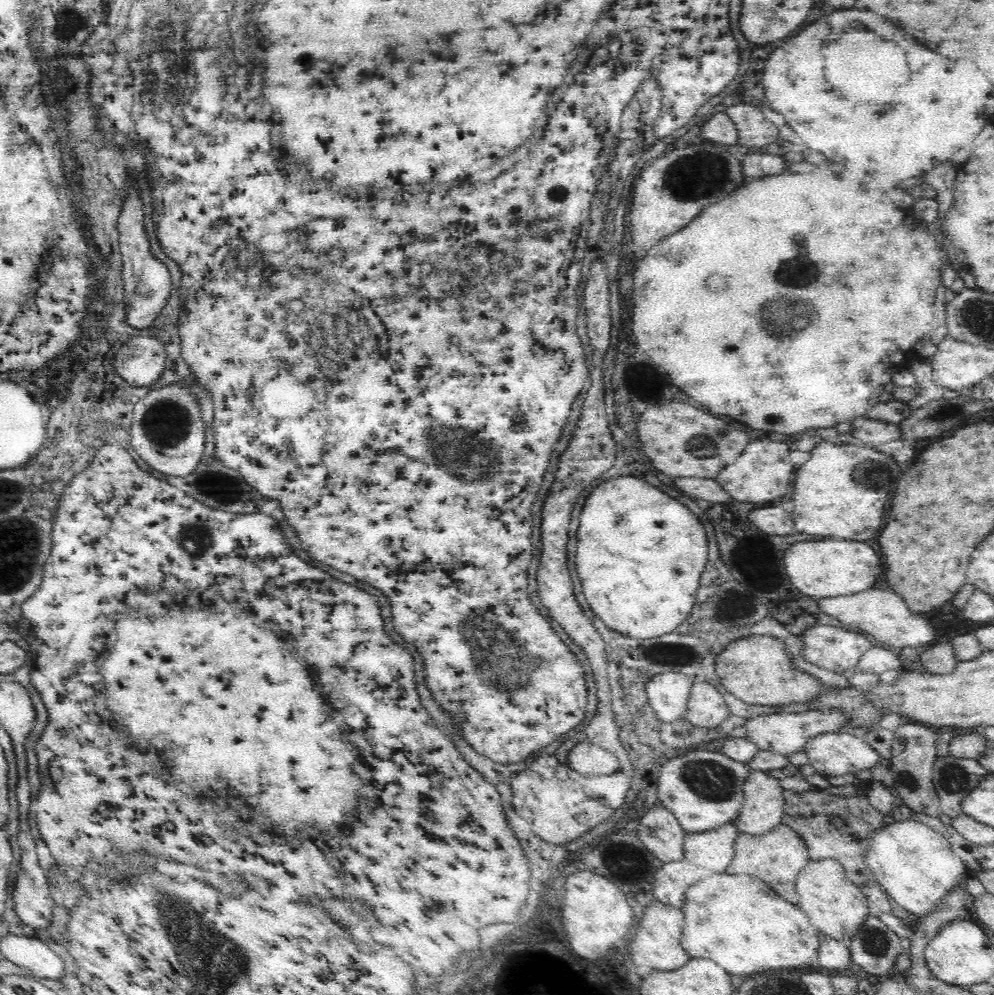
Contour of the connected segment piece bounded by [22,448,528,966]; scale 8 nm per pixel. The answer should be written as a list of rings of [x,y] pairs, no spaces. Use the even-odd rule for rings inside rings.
[[[104,448],[104,452],[98,452],[98,454],[96,454],[96,458],[94,458],[94,460],[92,460],[92,466],[88,466],[88,472],[82,472],[82,474],[80,474],[80,476],[76,476],[76,480],[72,480],[72,484],[70,484],[70,486],[68,486],[68,496],[64,496],[64,500],[60,500],[60,516],[58,516],[58,518],[56,518],[56,528],[54,528],[54,530],[52,530],[52,540],[54,540],[54,548],[52,548],[52,558],[48,558],[48,564],[44,564],[44,580],[42,580],[42,584],[40,584],[40,588],[38,588],[38,590],[36,590],[36,594],[34,594],[34,596],[32,596],[32,598],[28,598],[28,600],[26,600],[26,602],[24,602],[24,604],[22,604],[22,612],[24,612],[24,614],[22,614],[22,616],[24,616],[24,618],[26,618],[26,620],[28,620],[28,628],[30,628],[30,630],[22,630],[22,634],[24,634],[24,636],[26,636],[26,640],[28,640],[28,646],[30,646],[30,652],[38,652],[38,654],[40,654],[40,656],[36,656],[36,660],[34,660],[34,670],[32,670],[32,676],[31,676],[31,683],[32,683],[32,684],[33,684],[33,685],[34,685],[34,686],[35,686],[35,687],[36,687],[36,688],[38,688],[38,689],[39,689],[39,690],[40,690],[40,694],[42,694],[42,700],[44,700],[44,704],[46,704],[46,710],[48,710],[48,720],[50,720],[50,724],[48,724],[48,728],[46,728],[46,732],[44,732],[44,734],[42,734],[42,738],[40,738],[40,740],[38,740],[38,744],[36,744],[36,754],[38,754],[38,768],[40,768],[40,776],[42,776],[42,788],[40,788],[40,794],[38,794],[38,798],[36,798],[36,800],[34,800],[34,802],[32,802],[32,812],[34,812],[34,814],[36,814],[36,822],[38,822],[38,828],[40,828],[40,834],[42,834],[42,840],[48,840],[48,842],[46,842],[46,844],[48,844],[48,846],[50,846],[50,850],[52,850],[52,854],[54,854],[54,858],[56,858],[56,862],[58,862],[58,864],[60,864],[60,866],[62,866],[62,868],[64,868],[64,870],[66,870],[66,872],[68,872],[68,878],[78,878],[78,876],[80,876],[80,868],[84,868],[84,858],[86,858],[86,860],[88,860],[88,862],[90,862],[90,858],[92,858],[92,862],[94,862],[94,864],[98,864],[98,862],[104,862],[104,860],[102,860],[102,858],[106,858],[106,856],[94,856],[94,854],[116,854],[116,852],[120,852],[120,850],[128,850],[128,848],[130,848],[130,850],[134,850],[134,848],[136,848],[136,850],[146,850],[146,852],[148,852],[148,854],[158,854],[158,856],[160,856],[160,854],[168,854],[168,856],[172,856],[172,858],[174,858],[174,860],[178,860],[178,862],[190,862],[190,864],[200,864],[200,862],[202,862],[202,864],[204,864],[204,866],[212,866],[212,872],[208,872],[208,874],[210,874],[210,876],[208,876],[208,878],[204,878],[204,876],[202,876],[202,874],[206,874],[206,872],[198,872],[198,868],[196,868],[196,870],[194,870],[194,872],[196,872],[196,874],[194,874],[194,872],[188,872],[188,868],[186,868],[186,866],[184,866],[184,868],[182,868],[182,878],[188,878],[188,876],[196,876],[196,878],[198,878],[198,880],[204,880],[204,882],[210,882],[210,884],[212,884],[212,886],[216,886],[216,888],[220,888],[220,890],[226,890],[226,892],[228,892],[228,896],[238,896],[238,892],[240,892],[240,890],[242,890],[242,892],[244,892],[244,890],[250,890],[250,884],[252,884],[252,888],[262,888],[262,886],[264,886],[264,884],[262,884],[262,882],[266,882],[266,884],[268,884],[268,886],[274,886],[274,884],[276,884],[276,886],[288,886],[288,884],[294,884],[294,888],[296,888],[296,890],[298,890],[298,886],[302,886],[302,892],[308,892],[308,894],[310,894],[310,888],[312,888],[312,896],[318,896],[318,898],[324,898],[324,896],[326,896],[326,894],[330,894],[330,896],[334,896],[334,898],[340,898],[340,896],[346,896],[346,898],[352,898],[352,896],[356,896],[356,894],[358,894],[358,898],[362,898],[362,900],[364,900],[364,902],[368,902],[368,904],[372,904],[372,906],[374,906],[374,908],[376,908],[376,916],[378,916],[378,918],[380,918],[380,920],[382,920],[382,924],[384,924],[384,926],[398,926],[398,928],[408,928],[408,930],[410,930],[410,932],[412,932],[412,936],[410,936],[410,942],[408,942],[408,944],[406,944],[406,946],[408,946],[408,950],[410,950],[410,954],[414,954],[414,956],[418,956],[418,958],[420,958],[420,960],[424,960],[424,962],[426,962],[426,960],[428,960],[428,962],[434,962],[434,960],[438,960],[438,958],[440,958],[440,962],[442,962],[442,960],[444,960],[444,966],[448,966],[448,964],[452,964],[452,960],[450,960],[450,956],[448,956],[448,954],[454,954],[454,956],[458,956],[458,954],[460,954],[460,952],[464,952],[464,950],[472,950],[472,948],[478,948],[478,944],[480,944],[480,936],[478,936],[478,930],[480,930],[480,928],[482,928],[482,926],[486,926],[486,924],[498,924],[498,922],[508,922],[508,920],[512,920],[512,922],[514,922],[514,920],[518,920],[518,916],[520,916],[520,910],[522,910],[522,906],[524,906],[524,904],[526,904],[526,896],[528,896],[528,860],[524,860],[524,856],[522,856],[522,854],[524,854],[524,852],[522,852],[522,848],[520,848],[520,842],[518,842],[518,838],[516,838],[516,836],[514,836],[514,832],[512,832],[512,830],[510,830],[510,826],[508,826],[508,822],[506,822],[506,816],[504,816],[504,810],[502,810],[502,804],[500,804],[500,794],[498,794],[498,792],[496,792],[496,788],[492,788],[492,786],[490,786],[490,784],[486,784],[486,780],[484,780],[484,778],[482,778],[482,776],[480,776],[480,774],[478,774],[478,772],[476,772],[476,770],[472,770],[472,766],[470,766],[470,764],[466,764],[466,760],[464,760],[464,758],[462,758],[462,756],[460,756],[460,752],[458,752],[458,750],[456,750],[456,746],[454,746],[454,742],[452,742],[452,740],[450,740],[450,738],[448,738],[448,736],[446,736],[446,734],[440,734],[440,732],[442,732],[442,730],[440,730],[440,728],[438,728],[438,724],[436,724],[436,722],[434,722],[434,720],[432,720],[432,718],[430,718],[430,714],[428,714],[428,712],[426,712],[426,710],[424,710],[424,706],[420,706],[420,698],[418,698],[418,692],[416,692],[416,688],[412,688],[412,686],[414,686],[414,672],[412,672],[412,656],[410,656],[410,654],[408,654],[408,652],[406,652],[406,650],[404,650],[404,648],[402,648],[402,646],[398,646],[398,644],[394,644],[394,642],[392,642],[392,640],[388,640],[388,634],[384,634],[384,622],[382,622],[382,616],[380,616],[380,606],[378,606],[378,598],[376,598],[376,596],[372,596],[372,594],[368,594],[368,592],[364,592],[364,590],[360,590],[360,588],[356,588],[356,586],[350,586],[350,584],[344,584],[344,582],[340,582],[340,580],[334,580],[334,578],[332,578],[332,576],[330,576],[330,574],[328,574],[328,576],[326,576],[326,572],[322,572],[322,570],[318,570],[318,568],[312,568],[312,566],[310,566],[310,564],[308,564],[308,562],[302,562],[302,560],[300,560],[300,558],[298,558],[298,556],[296,556],[296,554],[294,554],[294,552],[292,552],[292,548],[288,548],[288,546],[286,546],[286,544],[284,544],[284,540],[282,540],[282,534],[280,534],[280,530],[278,530],[278,524],[276,524],[276,520],[272,520],[272,518],[270,518],[270,516],[260,516],[260,514],[250,514],[250,516],[248,516],[248,514],[228,514],[228,512],[220,512],[220,510],[212,510],[212,508],[204,508],[204,504],[200,504],[200,502],[198,502],[198,500],[192,500],[192,496],[186,496],[186,494],[184,494],[184,492],[182,492],[182,490],[178,490],[178,488],[176,488],[176,486],[172,486],[172,484],[168,484],[168,482],[166,482],[166,480],[158,480],[158,478],[154,478],[154,476],[150,476],[150,474],[148,474],[148,472],[144,472],[144,470],[140,470],[140,466],[138,466],[138,464],[136,464],[136,462],[132,462],[132,456],[128,456],[128,452],[126,452],[126,450],[124,450],[124,448]],[[222,574],[226,574],[226,576],[230,576],[230,574],[234,574],[234,580],[222,580],[222,582],[218,582],[218,580],[216,580],[216,578],[218,578],[218,576],[222,576]],[[212,588],[216,588],[216,596],[214,596],[214,594],[212,594],[212,598],[206,598],[206,600],[204,600],[204,598],[202,598],[202,602],[200,602],[200,596],[198,596],[198,594],[200,594],[200,592],[202,592],[202,590],[206,590],[206,592],[210,592],[210,590],[212,590]],[[158,608],[166,608],[166,610],[168,610],[168,616],[156,616],[156,612],[158,612]],[[202,608],[204,608],[204,610],[208,610],[208,612],[222,612],[222,614],[230,614],[230,616],[216,616],[216,614],[210,614],[210,616],[208,616],[208,614],[206,614],[206,612],[204,612],[204,610],[202,610]],[[228,608],[242,608],[242,610],[246,610],[246,612],[224,612],[224,610],[228,610]],[[266,630],[272,630],[272,632],[276,632],[276,636],[278,636],[278,640],[280,640],[280,642],[282,642],[282,644],[284,644],[284,652],[280,652],[280,642],[278,642],[278,640],[276,640],[276,636],[272,636],[272,632],[266,632]],[[290,650],[292,650],[292,652],[294,652],[294,656],[296,656],[296,658],[298,658],[298,660],[300,660],[300,662],[306,662],[306,664],[308,664],[308,666],[310,666],[310,674],[312,674],[312,676],[314,676],[314,682],[316,682],[316,686],[318,686],[318,688],[320,688],[320,690],[318,690],[318,688],[316,688],[316,686],[314,686],[314,684],[312,684],[312,676],[308,676],[308,668],[304,668],[304,664],[296,664],[296,658],[294,658],[294,656],[292,656],[292,652],[290,652]],[[320,692],[322,692],[322,696],[324,696],[324,698],[326,698],[326,702],[328,702],[328,704],[330,704],[330,706],[332,706],[332,708],[334,708],[334,710],[338,710],[338,712],[340,712],[340,714],[348,714],[348,716],[346,716],[346,722],[348,722],[348,724],[358,724],[358,728],[350,728],[350,736],[348,736],[348,734],[346,734],[346,732],[344,732],[344,730],[338,730],[338,724],[336,724],[336,720],[334,720],[334,718],[332,718],[332,716],[330,716],[330,708],[328,708],[328,706],[326,706],[326,704],[324,704],[324,698],[322,698],[322,696],[320,696]],[[346,736],[348,736],[348,740],[350,740],[350,742],[352,742],[352,744],[354,744],[354,746],[356,746],[356,748],[358,748],[358,752],[360,752],[360,760],[358,760],[358,762],[356,762],[356,748],[352,748],[352,744],[348,744],[348,742],[346,742],[346,740],[344,740],[344,738],[346,738]],[[354,764],[356,764],[356,768],[354,768],[354,772],[356,772],[356,774],[360,774],[360,776],[358,776],[358,778],[360,778],[360,780],[364,780],[364,790],[362,790],[362,794],[364,794],[364,796],[360,796],[360,782],[358,782],[358,780],[356,780],[356,774],[354,774],[354,772],[352,772],[352,766],[354,766]],[[180,780],[196,780],[196,784],[200,784],[200,788],[212,788],[212,798],[210,798],[210,796],[206,796],[206,794],[202,794],[202,796],[198,796],[198,794],[196,794],[196,792],[194,792],[194,790],[192,790],[192,786],[186,786],[186,784],[184,784],[184,782],[180,782]],[[420,782],[424,782],[424,784],[428,784],[428,786],[438,786],[438,788],[418,788],[418,784],[420,784]]]

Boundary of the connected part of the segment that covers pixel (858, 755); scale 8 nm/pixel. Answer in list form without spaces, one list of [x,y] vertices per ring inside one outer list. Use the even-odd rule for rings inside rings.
[[[844,730],[817,733],[808,738],[802,750],[808,757],[808,763],[824,777],[853,777],[857,771],[875,766],[880,758],[861,734]]]

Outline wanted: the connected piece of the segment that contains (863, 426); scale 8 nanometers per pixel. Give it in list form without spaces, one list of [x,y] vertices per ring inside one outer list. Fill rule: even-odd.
[[[861,416],[852,420],[852,432],[854,438],[860,438],[868,447],[877,447],[886,442],[900,439],[897,424],[885,420],[874,420],[867,416]]]

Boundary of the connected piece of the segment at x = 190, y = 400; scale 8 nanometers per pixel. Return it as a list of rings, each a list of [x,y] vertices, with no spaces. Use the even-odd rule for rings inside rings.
[[[182,385],[165,386],[148,393],[134,406],[132,446],[140,458],[154,470],[168,476],[188,476],[196,470],[204,454],[204,424],[200,418],[200,405],[194,395]]]

